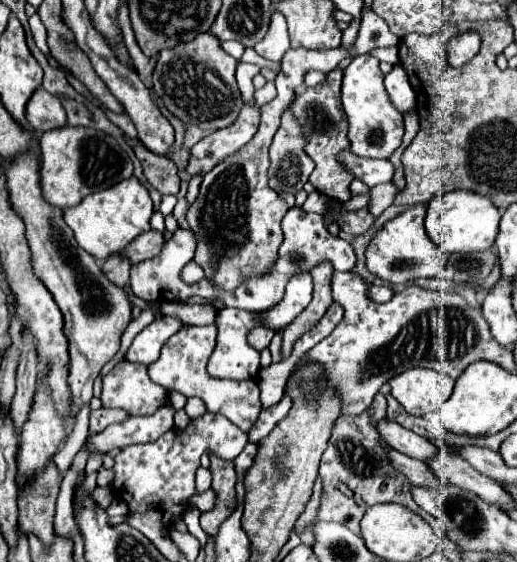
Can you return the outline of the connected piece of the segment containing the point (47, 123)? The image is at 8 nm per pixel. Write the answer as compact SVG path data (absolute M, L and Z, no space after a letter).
M37 88L25 106L27 124L43 134L53 128L63 128L67 124L65 110L57 96L51 96L45 88Z

